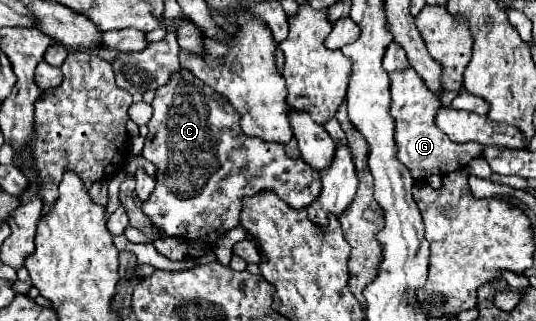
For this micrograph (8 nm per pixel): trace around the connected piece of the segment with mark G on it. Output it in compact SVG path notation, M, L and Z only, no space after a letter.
M406 66L400 72L390 74L392 82L392 106L390 114L396 122L396 158L412 172L412 176L420 176L424 180L430 176L428 172L452 172L460 168L460 162L468 166L470 160L482 158L484 146L480 144L456 144L452 142L434 122L438 110L442 108L440 100L422 84L422 78L416 76L412 66Z

